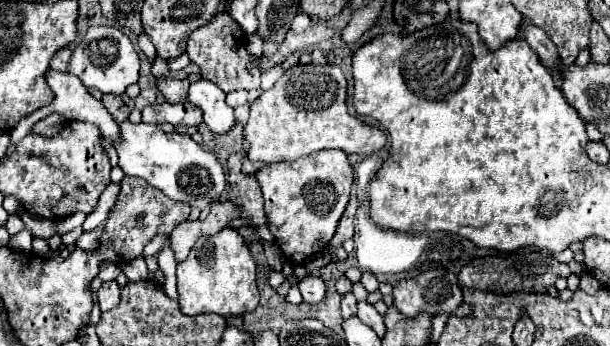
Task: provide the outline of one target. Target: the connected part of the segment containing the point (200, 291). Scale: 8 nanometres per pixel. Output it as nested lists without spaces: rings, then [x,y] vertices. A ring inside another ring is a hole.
[[[222,229],[212,237],[200,237],[188,259],[176,267],[178,303],[184,315],[216,313],[222,317],[244,315],[258,307],[260,293],[256,287],[256,265],[244,239],[234,229]]]

